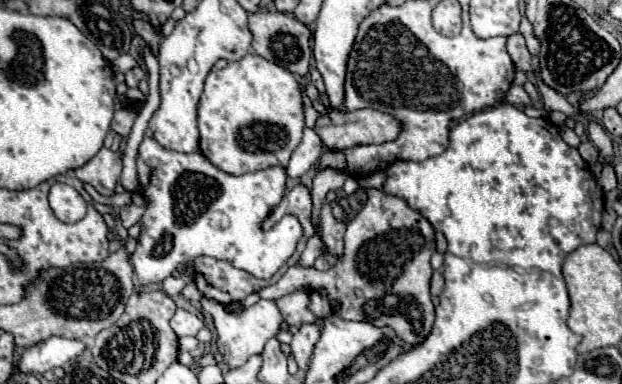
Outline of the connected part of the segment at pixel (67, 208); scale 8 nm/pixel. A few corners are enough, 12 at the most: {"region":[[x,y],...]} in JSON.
{"region":[[56,182],[48,194],[50,208],[62,222],[86,214],[84,198]]}

